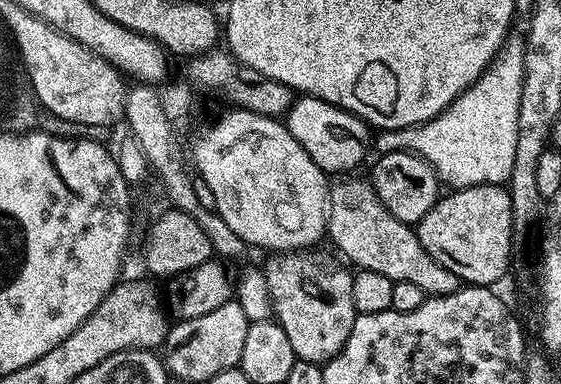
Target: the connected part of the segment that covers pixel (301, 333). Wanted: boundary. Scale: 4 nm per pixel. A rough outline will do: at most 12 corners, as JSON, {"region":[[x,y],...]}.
{"region":[[298,251],[264,265],[295,358],[322,365],[356,316],[354,273]]}

